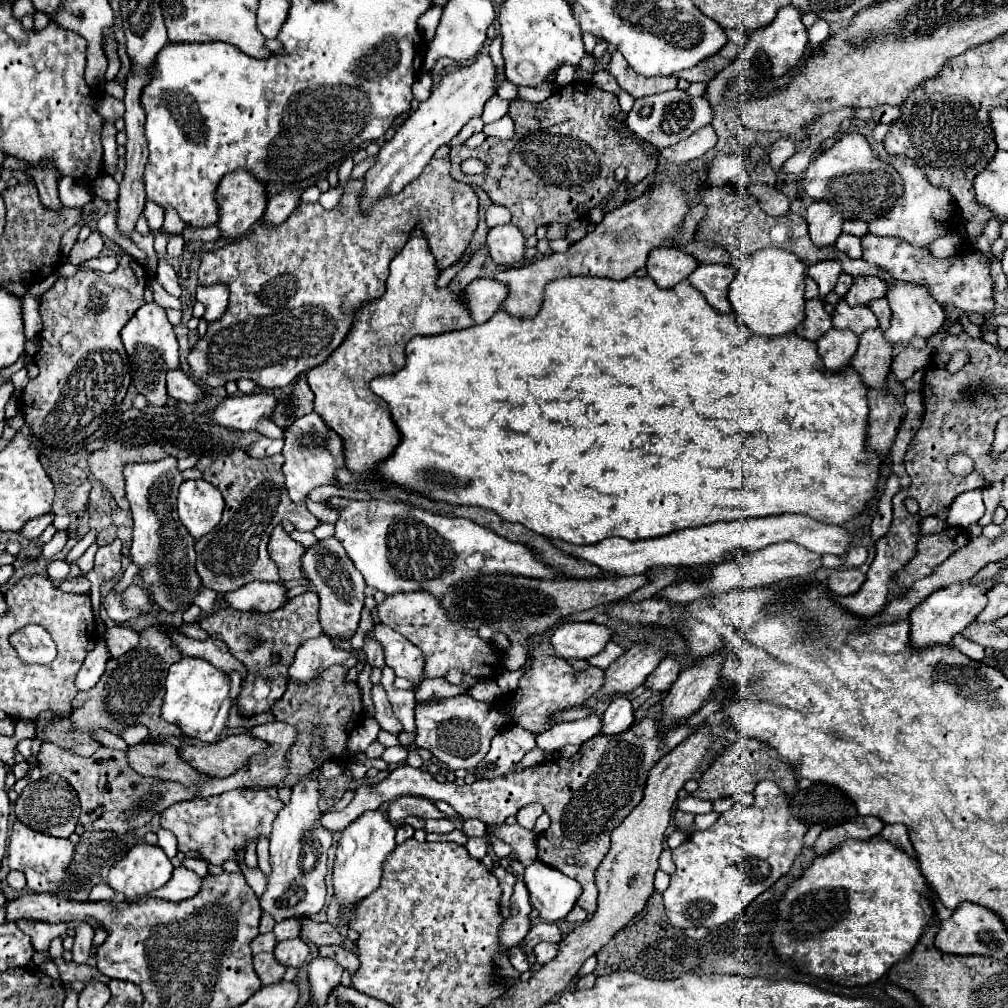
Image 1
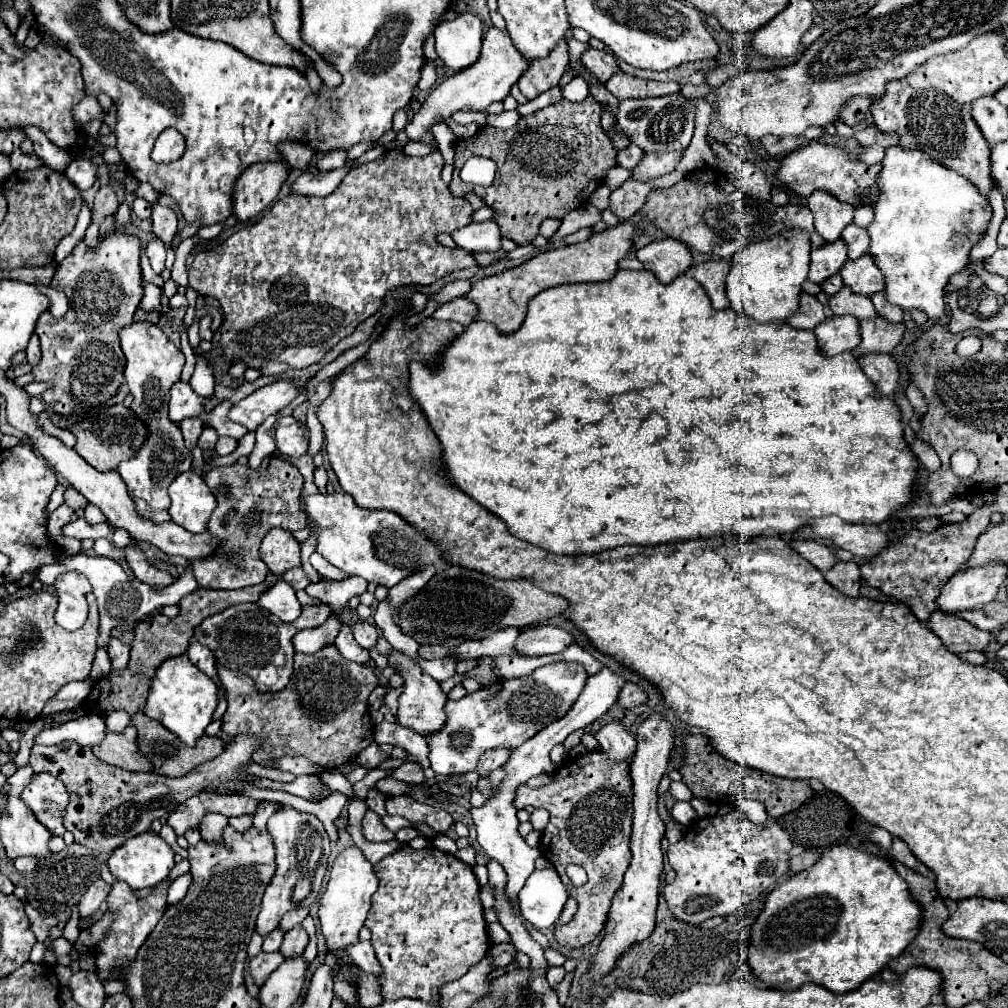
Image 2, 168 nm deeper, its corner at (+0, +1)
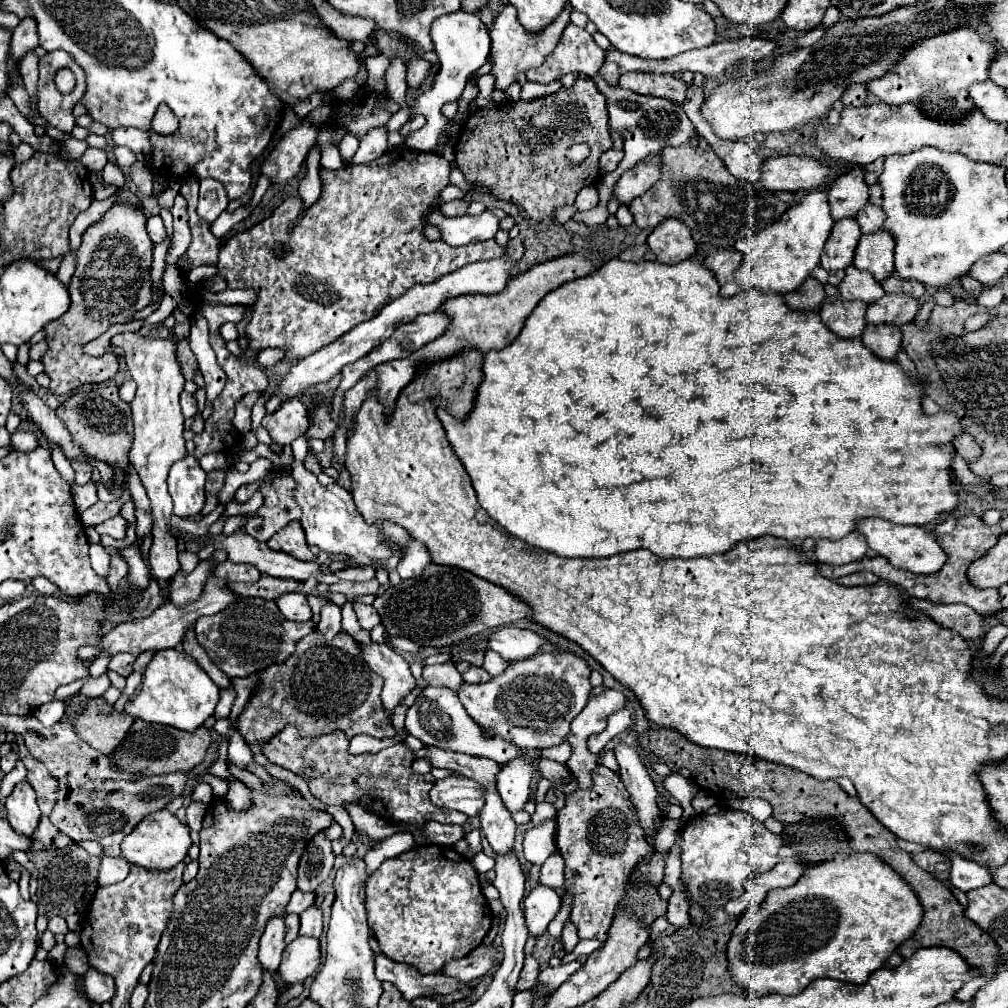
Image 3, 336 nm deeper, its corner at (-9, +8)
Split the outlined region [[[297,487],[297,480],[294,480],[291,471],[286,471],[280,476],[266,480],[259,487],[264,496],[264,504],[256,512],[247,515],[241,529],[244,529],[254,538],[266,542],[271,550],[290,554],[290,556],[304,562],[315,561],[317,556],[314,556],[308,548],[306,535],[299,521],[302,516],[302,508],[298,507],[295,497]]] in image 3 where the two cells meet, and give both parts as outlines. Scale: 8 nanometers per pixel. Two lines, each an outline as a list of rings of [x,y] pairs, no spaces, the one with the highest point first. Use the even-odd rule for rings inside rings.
[[[291,471],[266,480],[259,487],[264,496],[264,504],[256,512],[247,515],[241,529],[267,542],[289,522],[299,521],[302,508],[298,507],[295,497],[297,487],[297,480],[294,480]]]
[[[300,521],[289,522],[282,530],[271,536],[266,544],[271,550],[290,554],[304,562],[315,561],[317,557],[308,548],[309,545]]]

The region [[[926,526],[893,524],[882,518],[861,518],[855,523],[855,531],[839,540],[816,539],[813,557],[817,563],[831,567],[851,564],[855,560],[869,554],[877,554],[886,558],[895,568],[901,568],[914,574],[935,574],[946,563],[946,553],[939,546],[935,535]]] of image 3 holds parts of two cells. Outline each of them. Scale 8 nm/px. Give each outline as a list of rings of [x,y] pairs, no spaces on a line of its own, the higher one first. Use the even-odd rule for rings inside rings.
[[[861,518],[855,523],[855,531],[866,539],[869,551],[886,558],[895,568],[901,568],[914,574],[935,574],[946,563],[946,553],[939,546],[935,535],[926,526],[893,524],[882,518]]]
[[[858,531],[850,533],[839,540],[816,539],[812,552],[817,563],[831,567],[851,564],[855,560],[871,554],[866,539]]]

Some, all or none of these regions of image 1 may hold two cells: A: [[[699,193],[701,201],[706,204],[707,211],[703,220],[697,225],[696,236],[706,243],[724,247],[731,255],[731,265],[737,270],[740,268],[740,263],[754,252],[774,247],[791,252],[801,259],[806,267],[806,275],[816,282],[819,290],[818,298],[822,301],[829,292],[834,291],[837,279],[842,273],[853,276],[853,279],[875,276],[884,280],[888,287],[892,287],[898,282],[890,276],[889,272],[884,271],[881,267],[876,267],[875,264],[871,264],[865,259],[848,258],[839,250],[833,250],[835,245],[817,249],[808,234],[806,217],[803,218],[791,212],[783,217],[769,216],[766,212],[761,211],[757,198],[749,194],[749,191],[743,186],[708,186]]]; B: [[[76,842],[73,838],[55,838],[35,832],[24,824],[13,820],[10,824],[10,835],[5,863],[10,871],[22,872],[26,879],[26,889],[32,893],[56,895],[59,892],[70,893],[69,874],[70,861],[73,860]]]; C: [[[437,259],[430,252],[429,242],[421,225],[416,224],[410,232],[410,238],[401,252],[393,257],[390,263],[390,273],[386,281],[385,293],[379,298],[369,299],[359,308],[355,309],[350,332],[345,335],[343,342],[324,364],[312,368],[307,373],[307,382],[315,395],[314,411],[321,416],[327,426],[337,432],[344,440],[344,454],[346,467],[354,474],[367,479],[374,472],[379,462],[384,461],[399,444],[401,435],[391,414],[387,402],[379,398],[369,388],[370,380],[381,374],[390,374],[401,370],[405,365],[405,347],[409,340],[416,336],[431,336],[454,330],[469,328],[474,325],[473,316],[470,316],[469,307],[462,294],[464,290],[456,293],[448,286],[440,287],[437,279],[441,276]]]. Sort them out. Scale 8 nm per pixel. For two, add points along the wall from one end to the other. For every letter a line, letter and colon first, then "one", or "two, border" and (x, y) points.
A: two, border (806, 267), (825, 259), (836, 259), (841, 266), (842, 272)
B: one
C: one

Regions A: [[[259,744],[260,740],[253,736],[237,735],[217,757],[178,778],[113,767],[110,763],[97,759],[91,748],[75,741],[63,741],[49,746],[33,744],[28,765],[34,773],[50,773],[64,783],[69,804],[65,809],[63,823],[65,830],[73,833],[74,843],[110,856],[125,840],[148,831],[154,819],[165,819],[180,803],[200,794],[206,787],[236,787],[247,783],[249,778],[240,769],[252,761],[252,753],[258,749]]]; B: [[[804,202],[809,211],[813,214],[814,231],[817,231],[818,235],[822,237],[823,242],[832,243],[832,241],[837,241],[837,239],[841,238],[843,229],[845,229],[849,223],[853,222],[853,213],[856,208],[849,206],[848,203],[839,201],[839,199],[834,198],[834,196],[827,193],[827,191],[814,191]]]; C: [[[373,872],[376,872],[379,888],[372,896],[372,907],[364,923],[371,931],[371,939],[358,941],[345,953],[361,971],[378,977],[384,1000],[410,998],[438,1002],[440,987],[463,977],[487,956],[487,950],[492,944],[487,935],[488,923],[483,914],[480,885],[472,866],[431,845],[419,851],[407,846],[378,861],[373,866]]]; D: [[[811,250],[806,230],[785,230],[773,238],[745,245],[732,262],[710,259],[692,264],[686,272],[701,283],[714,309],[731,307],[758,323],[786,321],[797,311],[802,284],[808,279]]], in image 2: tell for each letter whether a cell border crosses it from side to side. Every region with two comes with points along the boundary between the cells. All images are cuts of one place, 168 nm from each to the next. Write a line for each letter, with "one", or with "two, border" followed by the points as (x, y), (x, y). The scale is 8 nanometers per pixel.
A: one
B: one
C: two, border (370, 941), (370, 945), (381, 967), (379, 977)
D: two, border (732, 262), (724, 283), (729, 306)

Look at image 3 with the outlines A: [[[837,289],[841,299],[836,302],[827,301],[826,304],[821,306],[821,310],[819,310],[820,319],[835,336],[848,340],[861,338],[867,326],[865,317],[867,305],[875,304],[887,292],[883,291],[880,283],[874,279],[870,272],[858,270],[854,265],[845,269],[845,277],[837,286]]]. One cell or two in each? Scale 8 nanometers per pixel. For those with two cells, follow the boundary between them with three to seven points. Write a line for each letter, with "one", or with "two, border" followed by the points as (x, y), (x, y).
A: two, border (840, 299), (861, 299), (866, 305)

